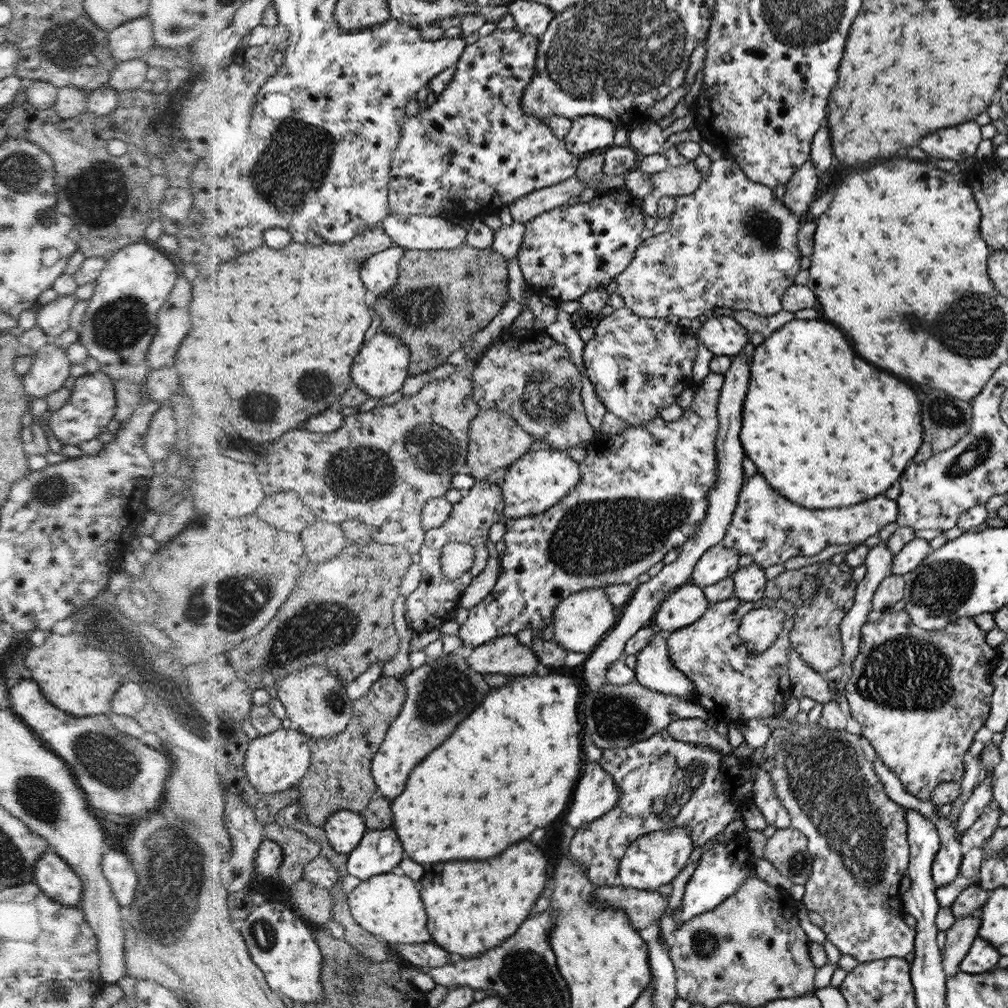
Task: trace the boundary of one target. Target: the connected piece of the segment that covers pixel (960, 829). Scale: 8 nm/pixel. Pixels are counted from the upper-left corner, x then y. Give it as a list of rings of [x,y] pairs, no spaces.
[[[988,773],[984,780],[974,788],[971,796],[964,803],[954,826],[956,828],[955,837],[957,839],[965,830],[968,830],[969,826],[972,826],[976,822],[976,819],[982,813],[988,810],[988,804],[993,799],[994,778],[993,774]]]

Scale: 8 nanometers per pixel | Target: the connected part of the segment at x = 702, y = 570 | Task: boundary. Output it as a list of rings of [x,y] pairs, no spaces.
[[[722,543],[711,546],[698,559],[690,583],[707,587],[733,576],[739,569],[739,558],[740,555],[735,550],[726,548]]]

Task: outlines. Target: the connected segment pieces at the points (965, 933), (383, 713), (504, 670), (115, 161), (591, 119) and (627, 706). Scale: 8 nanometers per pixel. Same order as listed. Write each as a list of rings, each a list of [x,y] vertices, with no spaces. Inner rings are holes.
[[[976,912],[972,916],[962,916],[956,919],[952,927],[946,931],[945,949],[942,951],[942,966],[946,976],[959,971],[960,961],[976,937],[979,937],[979,929],[980,914]]]
[[[404,675],[398,678],[381,676],[375,683],[372,684],[369,692],[365,696],[363,696],[360,700],[358,700],[356,705],[356,712],[354,713],[354,717],[352,719],[351,725],[348,727],[348,730],[345,730],[342,734],[338,734],[337,736],[312,738],[314,743],[313,763],[311,769],[309,770],[309,773],[302,780],[302,786],[300,786],[300,788],[302,788],[302,792],[304,792],[304,802],[302,802],[302,804],[305,806],[305,813],[307,814],[310,820],[308,828],[311,824],[318,826],[320,828],[321,827],[324,828],[327,822],[330,821],[331,816],[336,812],[340,812],[343,810],[353,810],[363,812],[370,806],[371,802],[375,800],[377,796],[380,795],[379,783],[376,782],[375,775],[373,772],[375,756],[379,753],[381,746],[387,740],[391,730],[391,726],[397,721],[397,718],[400,716],[400,714],[403,713],[403,708],[408,698],[408,693],[406,692],[407,683],[405,683],[404,678],[405,678]]]
[[[503,635],[478,646],[467,658],[471,669],[485,674],[533,674],[539,664],[538,656],[522,645],[516,635]]]
[[[141,89],[118,91],[120,106],[106,117],[99,117],[86,110],[78,118],[65,119],[55,108],[38,110],[26,103],[14,105],[12,110],[8,110],[8,114],[4,114],[2,126],[9,135],[23,136],[28,142],[36,143],[36,146],[41,146],[51,153],[55,166],[55,189],[58,194],[56,208],[58,212],[68,214],[78,226],[81,236],[79,249],[85,254],[85,258],[102,257],[107,261],[117,250],[144,239],[144,231],[152,220],[147,188],[148,182],[153,177],[148,169],[151,155],[145,146],[145,135],[148,133],[147,124],[150,124],[154,108],[157,106],[156,94],[153,90]],[[110,138],[125,141],[128,146],[126,153],[121,156],[109,154]]]
[[[586,115],[572,120],[571,129],[565,136],[567,149],[578,154],[600,152],[600,148],[612,146],[614,132],[618,130],[611,119],[600,118],[596,115]]]
[[[636,679],[620,686],[607,683],[600,686],[598,690],[590,690],[588,694],[584,694],[583,696],[583,704],[584,726],[586,726],[587,735],[590,736],[589,739],[591,742],[602,750],[626,748],[639,740],[648,738],[666,729],[671,722],[678,719],[701,718],[708,722],[712,719],[709,711],[700,707],[694,698],[662,694],[661,692],[642,686]]]

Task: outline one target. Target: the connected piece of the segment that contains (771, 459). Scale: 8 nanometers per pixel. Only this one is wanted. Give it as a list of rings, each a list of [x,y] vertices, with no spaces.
[[[792,319],[784,326],[775,330],[768,338],[757,347],[751,358],[752,376],[750,376],[750,386],[748,394],[744,400],[744,410],[742,410],[742,432],[740,432],[740,443],[745,454],[750,456],[750,460],[756,464],[758,472],[768,478],[767,482],[772,482],[771,486],[779,491],[780,494],[786,494],[786,497],[792,503],[798,503],[802,507],[811,508],[811,510],[825,510],[834,508],[843,508],[870,501],[871,498],[878,497],[886,492],[892,484],[903,476],[907,466],[910,464],[914,455],[920,450],[924,436],[922,436],[922,418],[920,418],[920,402],[916,398],[916,392],[902,384],[900,380],[876,370],[874,366],[866,364],[860,360],[854,350],[850,348],[848,340],[844,334],[824,322],[818,322],[818,319]]]

